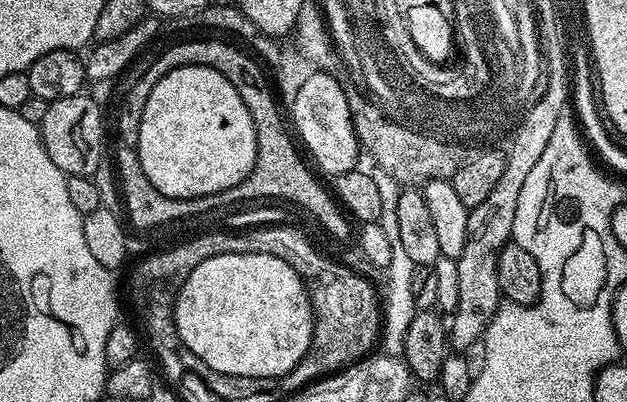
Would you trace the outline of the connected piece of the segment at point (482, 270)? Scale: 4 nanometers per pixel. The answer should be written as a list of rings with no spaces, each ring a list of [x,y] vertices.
[[[563,60],[548,62],[547,75],[540,90],[537,102],[526,108],[526,117],[522,121],[525,129],[521,129],[516,145],[513,145],[511,155],[503,167],[503,176],[499,183],[492,189],[491,195],[479,203],[479,207],[471,210],[469,215],[469,238],[463,247],[463,255],[455,258],[459,267],[459,303],[451,314],[447,325],[447,341],[454,350],[465,351],[473,344],[480,342],[485,336],[485,328],[497,314],[497,306],[502,304],[499,275],[497,274],[497,256],[505,245],[510,244],[515,223],[515,207],[519,203],[519,191],[523,191],[523,183],[527,183],[527,175],[531,175],[539,155],[551,143],[551,131],[555,131],[555,123],[566,112],[565,100],[571,97],[571,81],[567,76],[567,65]]]

